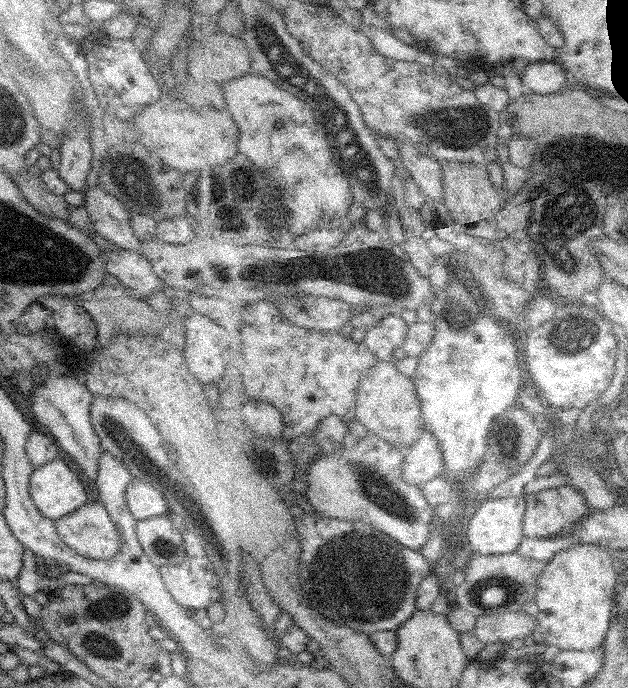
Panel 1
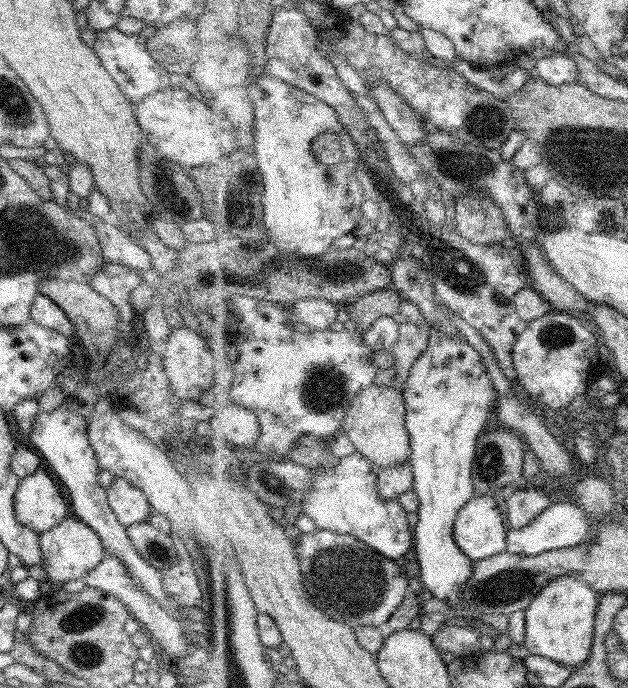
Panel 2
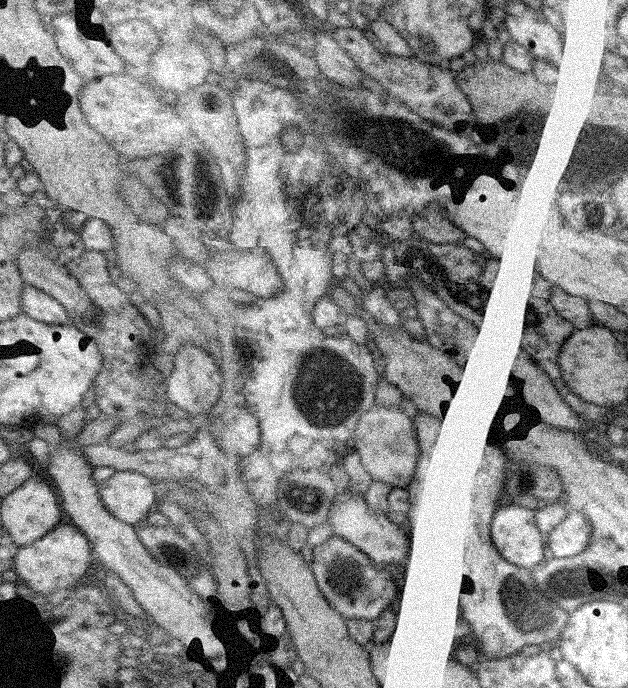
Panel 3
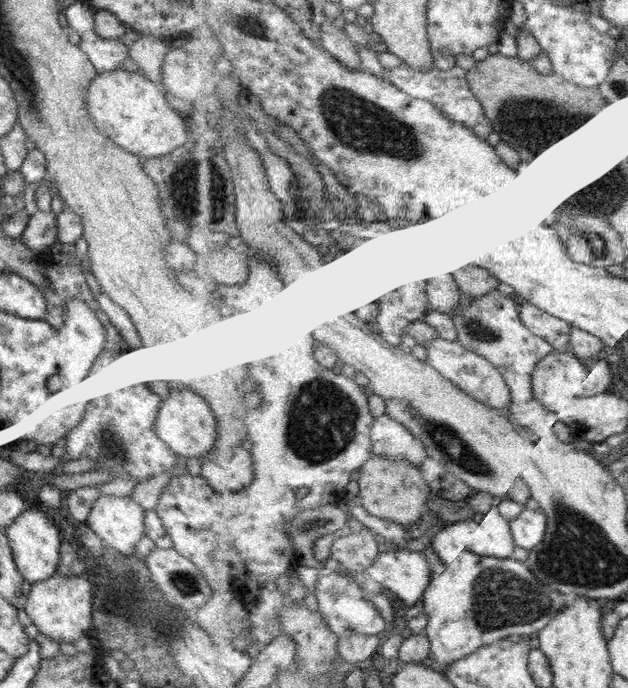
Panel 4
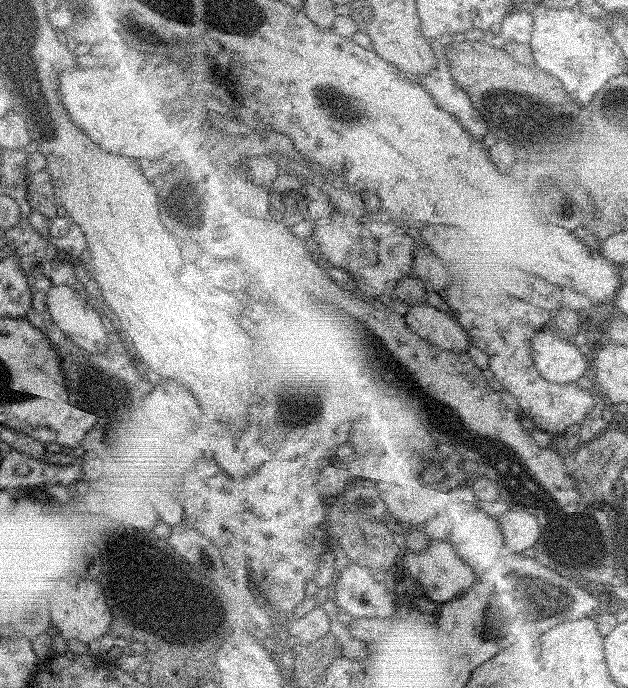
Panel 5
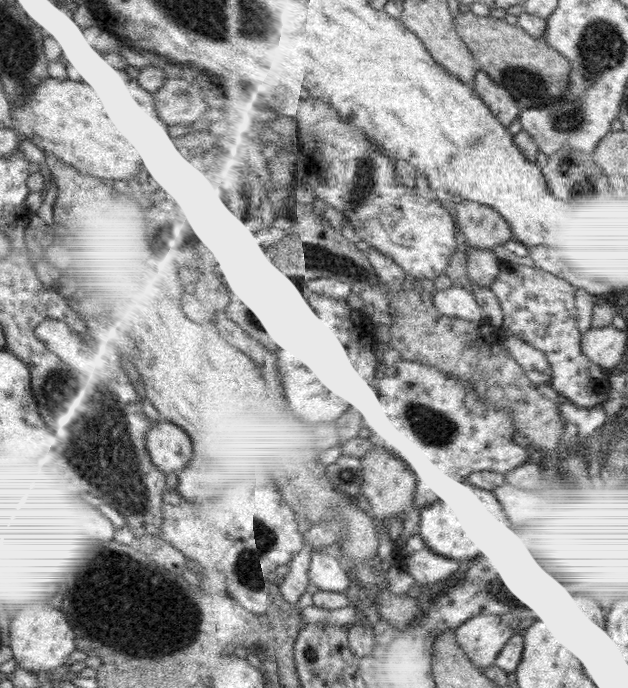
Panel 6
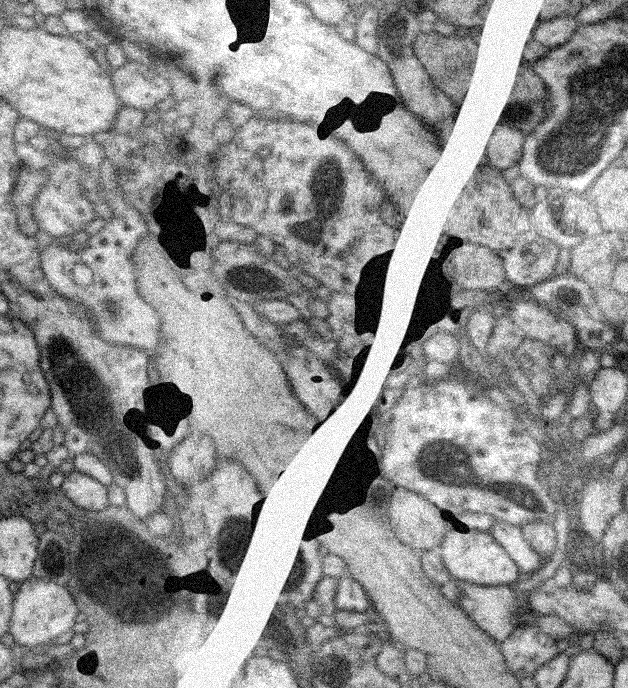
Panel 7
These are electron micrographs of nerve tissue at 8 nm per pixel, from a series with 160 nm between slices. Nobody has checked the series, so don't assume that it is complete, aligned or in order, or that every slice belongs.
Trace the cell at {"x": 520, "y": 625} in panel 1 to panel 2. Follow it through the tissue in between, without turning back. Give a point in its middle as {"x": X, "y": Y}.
{"x": 463, "y": 641}

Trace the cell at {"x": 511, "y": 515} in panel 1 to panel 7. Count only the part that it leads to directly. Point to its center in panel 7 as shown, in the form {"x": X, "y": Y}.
{"x": 478, "y": 557}

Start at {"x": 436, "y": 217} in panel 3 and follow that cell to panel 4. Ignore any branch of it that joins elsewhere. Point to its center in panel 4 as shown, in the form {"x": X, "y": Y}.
{"x": 473, "y": 281}

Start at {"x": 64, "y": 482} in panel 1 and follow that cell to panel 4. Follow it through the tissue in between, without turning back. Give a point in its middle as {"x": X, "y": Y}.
{"x": 34, "y": 540}

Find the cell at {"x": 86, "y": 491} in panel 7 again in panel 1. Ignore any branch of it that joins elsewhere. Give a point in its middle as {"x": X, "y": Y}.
{"x": 144, "y": 502}

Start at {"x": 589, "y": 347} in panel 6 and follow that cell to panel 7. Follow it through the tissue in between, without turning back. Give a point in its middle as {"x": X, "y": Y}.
{"x": 611, "y": 390}

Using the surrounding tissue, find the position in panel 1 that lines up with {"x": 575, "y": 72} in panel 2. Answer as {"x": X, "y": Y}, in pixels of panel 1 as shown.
{"x": 560, "y": 76}

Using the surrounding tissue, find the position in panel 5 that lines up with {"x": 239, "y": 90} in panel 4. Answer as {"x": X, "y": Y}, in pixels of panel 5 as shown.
{"x": 236, "y": 89}

